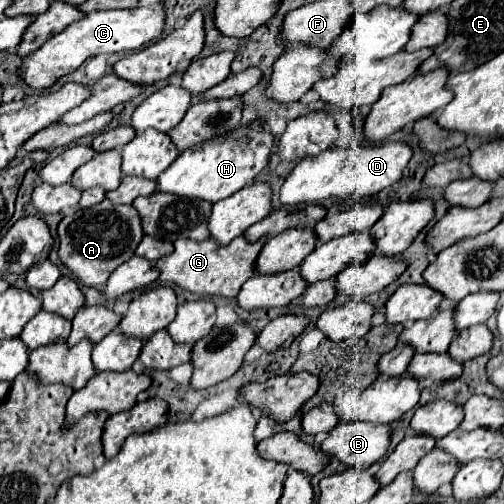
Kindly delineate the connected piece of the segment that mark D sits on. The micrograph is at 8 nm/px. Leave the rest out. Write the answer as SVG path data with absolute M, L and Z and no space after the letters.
M390 142L384 146L348 146L330 148L318 156L304 158L286 178L280 188L280 202L284 206L316 204L328 198L348 198L348 196L374 196L380 190L392 186L402 178L412 150L406 144Z

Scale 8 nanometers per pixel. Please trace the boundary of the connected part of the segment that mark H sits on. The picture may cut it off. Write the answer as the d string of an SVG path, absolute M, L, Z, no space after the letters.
M258 124L252 128L238 128L234 134L226 134L224 140L208 140L204 144L198 144L196 148L182 152L174 160L174 164L170 164L170 168L166 168L162 176L158 176L158 192L216 204L218 200L224 200L246 184L254 182L256 174L268 164L272 140L274 136L270 132L264 132L262 124Z

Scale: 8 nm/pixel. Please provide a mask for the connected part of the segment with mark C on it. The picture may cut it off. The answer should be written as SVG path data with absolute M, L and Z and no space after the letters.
M162 2L154 6L138 6L138 8L128 8L128 10L90 12L82 20L70 24L64 32L52 36L42 48L28 54L20 68L20 76L32 88L38 88L38 90L48 88L60 76L76 70L86 58L92 58L98 54L130 52L160 38L164 32L164 26L166 26L166 10Z

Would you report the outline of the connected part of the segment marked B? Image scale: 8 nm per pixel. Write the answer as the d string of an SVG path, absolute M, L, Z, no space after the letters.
M364 422L338 424L320 444L320 450L338 458L346 468L372 466L378 462L390 444L390 426L372 426Z

